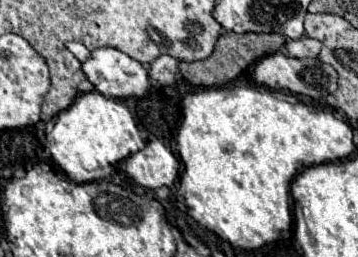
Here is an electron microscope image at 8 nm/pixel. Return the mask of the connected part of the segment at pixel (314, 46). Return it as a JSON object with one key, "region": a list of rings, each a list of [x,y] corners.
{"region":[[[305,35],[305,37],[297,39],[297,41],[289,41],[285,47],[287,47],[287,51],[289,51],[291,57],[305,59],[305,57],[317,57],[321,53],[323,43]]]}

